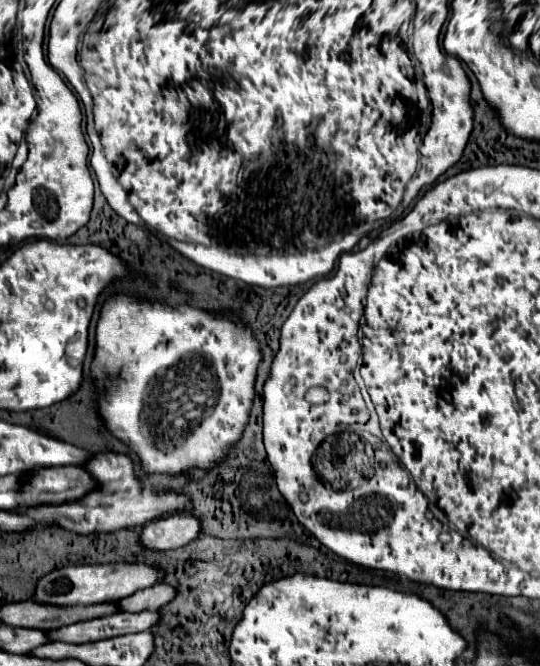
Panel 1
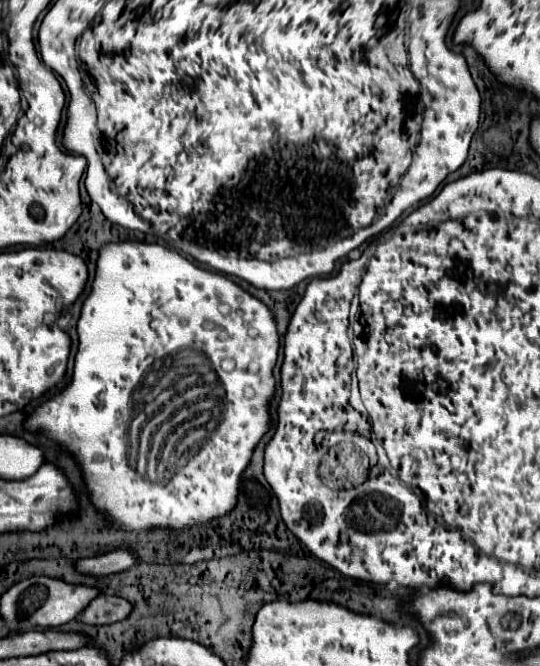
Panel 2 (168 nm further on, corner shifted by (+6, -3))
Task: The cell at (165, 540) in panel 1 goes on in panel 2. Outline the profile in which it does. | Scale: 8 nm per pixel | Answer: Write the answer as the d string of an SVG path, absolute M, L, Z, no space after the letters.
M115 550L115 552L107 552L103 556L79 560L75 564L75 570L79 574L89 574L89 576L109 576L109 574L131 568L135 562L137 562L135 554L131 554L127 550Z

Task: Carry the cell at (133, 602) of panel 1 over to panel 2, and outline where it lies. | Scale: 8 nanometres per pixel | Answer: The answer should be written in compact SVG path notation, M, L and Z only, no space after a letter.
M99 594L89 602L89 606L79 614L79 622L83 624L111 624L123 620L131 612L131 604L117 596Z

